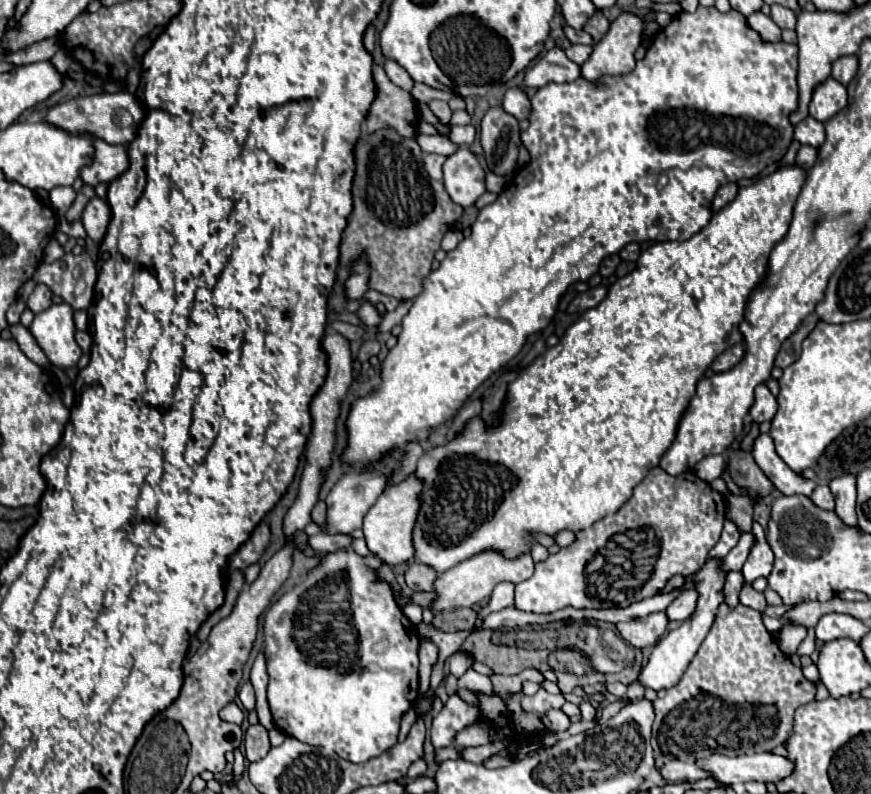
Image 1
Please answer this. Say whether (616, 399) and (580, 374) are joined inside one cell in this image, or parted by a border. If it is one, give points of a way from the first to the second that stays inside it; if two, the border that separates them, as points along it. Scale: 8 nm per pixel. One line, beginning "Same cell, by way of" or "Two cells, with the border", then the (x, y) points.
Same cell, by way of (593, 391)

